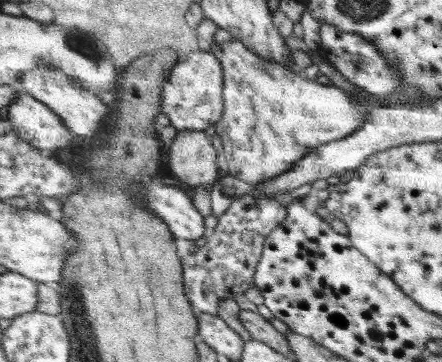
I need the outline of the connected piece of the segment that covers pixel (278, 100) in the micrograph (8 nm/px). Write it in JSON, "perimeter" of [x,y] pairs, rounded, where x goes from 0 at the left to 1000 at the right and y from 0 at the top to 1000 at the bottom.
{"perimeter":[[[505,80],[491,83],[482,99],[473,144],[493,157],[509,210],[509,304],[502,329],[486,340],[518,467],[509,475],[545,500],[577,511],[654,472],[704,417],[762,384],[785,381],[828,334],[819,296],[781,249],[724,235],[631,174],[613,174],[568,144],[554,122]]]}

